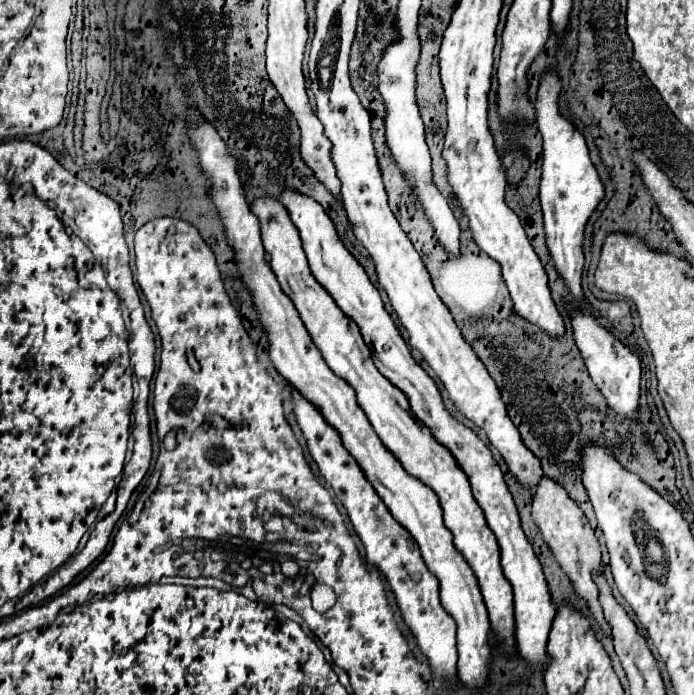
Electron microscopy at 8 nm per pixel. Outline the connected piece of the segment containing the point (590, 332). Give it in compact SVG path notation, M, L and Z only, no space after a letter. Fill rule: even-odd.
M571 310L571 320L573 320L573 336L581 350L585 366L587 366L595 386L605 396L609 410L631 420L633 424L639 424L639 394L641 394L639 358L627 346L623 346L613 334L609 334L599 322L595 322L593 316Z

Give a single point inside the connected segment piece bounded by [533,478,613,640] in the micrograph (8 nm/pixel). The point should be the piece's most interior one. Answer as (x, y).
(564, 528)

